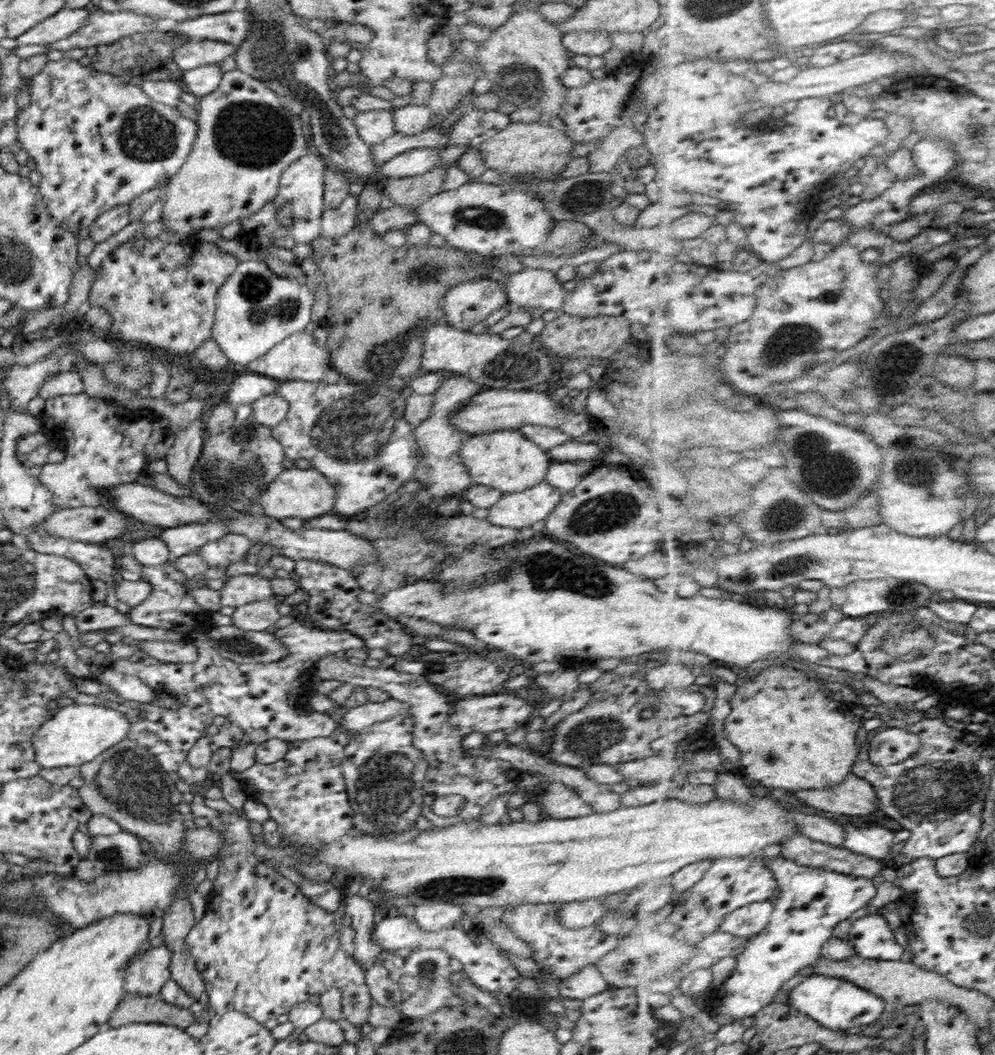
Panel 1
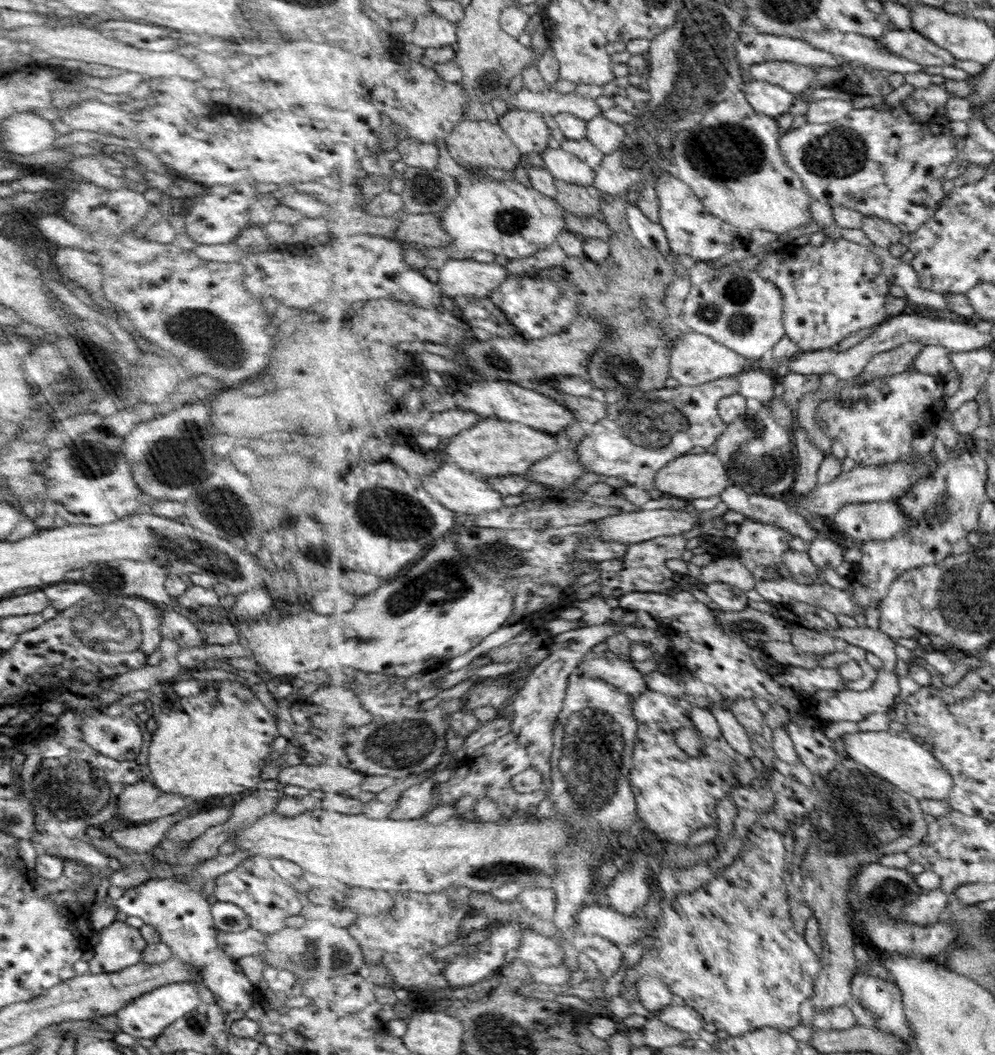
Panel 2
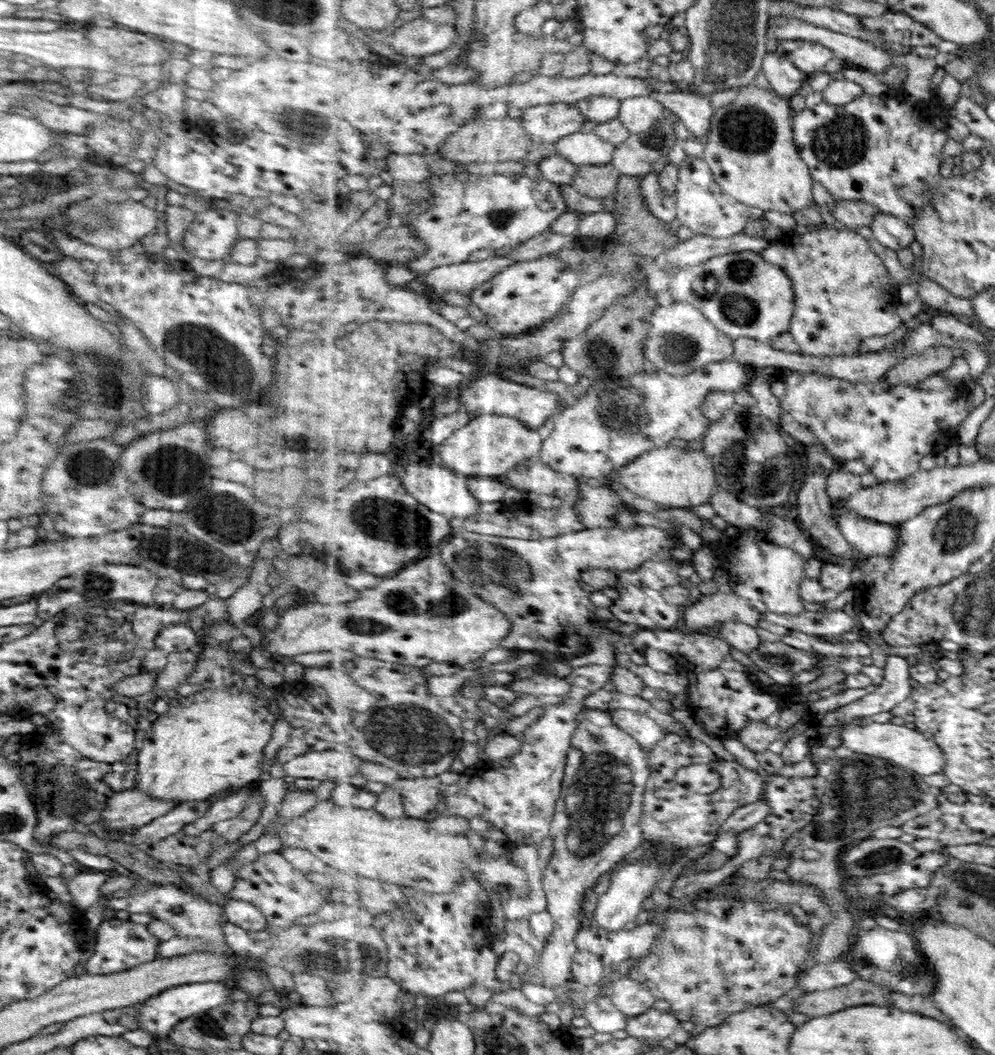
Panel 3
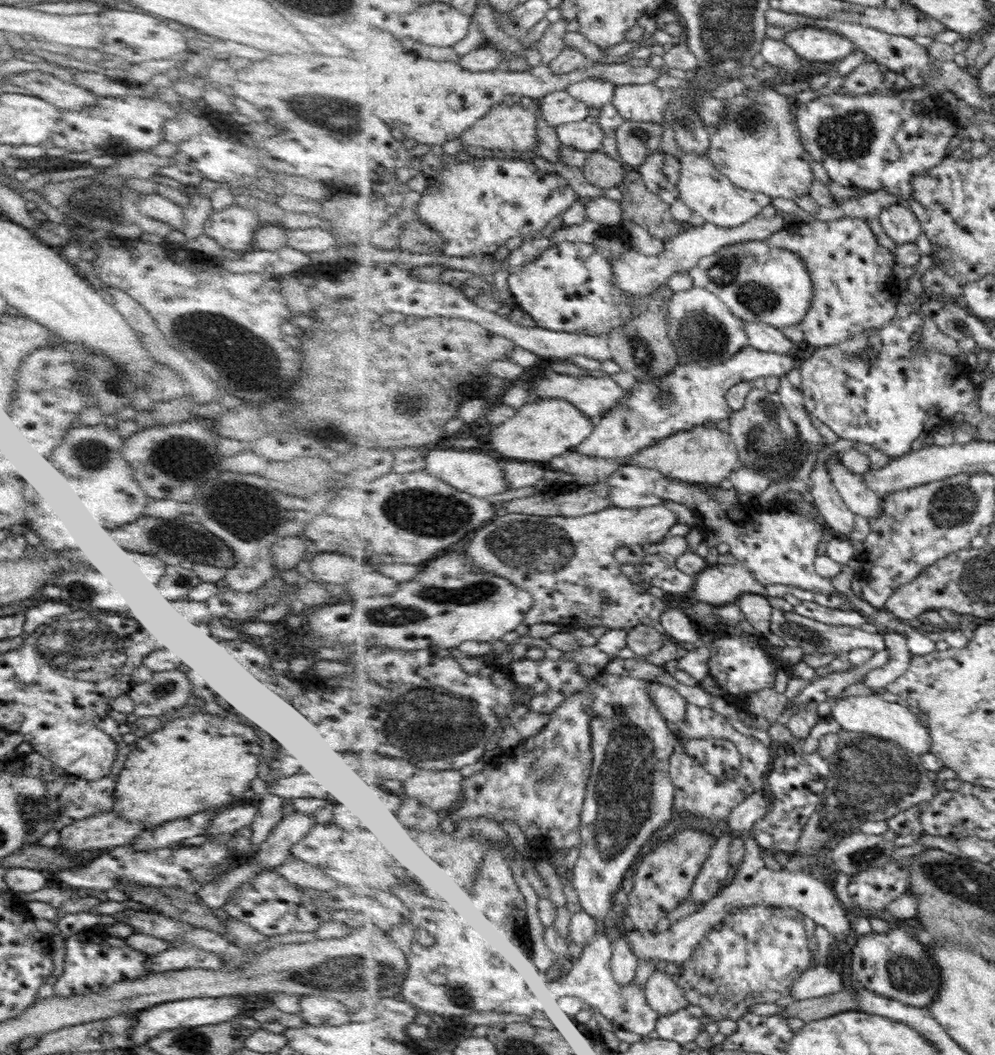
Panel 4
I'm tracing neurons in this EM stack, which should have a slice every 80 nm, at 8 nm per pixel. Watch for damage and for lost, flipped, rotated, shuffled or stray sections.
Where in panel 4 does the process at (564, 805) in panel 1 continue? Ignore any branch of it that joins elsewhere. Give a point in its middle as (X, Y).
(438, 790)

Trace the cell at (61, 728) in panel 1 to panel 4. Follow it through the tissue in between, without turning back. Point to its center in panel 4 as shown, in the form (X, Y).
(873, 715)

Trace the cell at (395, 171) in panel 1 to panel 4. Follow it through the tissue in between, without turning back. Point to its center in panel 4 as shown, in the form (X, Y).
(578, 137)

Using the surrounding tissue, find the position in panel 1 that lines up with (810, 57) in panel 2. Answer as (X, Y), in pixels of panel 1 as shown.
(172, 35)

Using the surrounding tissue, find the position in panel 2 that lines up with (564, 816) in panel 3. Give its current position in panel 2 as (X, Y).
(556, 782)

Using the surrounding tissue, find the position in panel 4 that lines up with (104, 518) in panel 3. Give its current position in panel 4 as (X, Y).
(107, 506)

